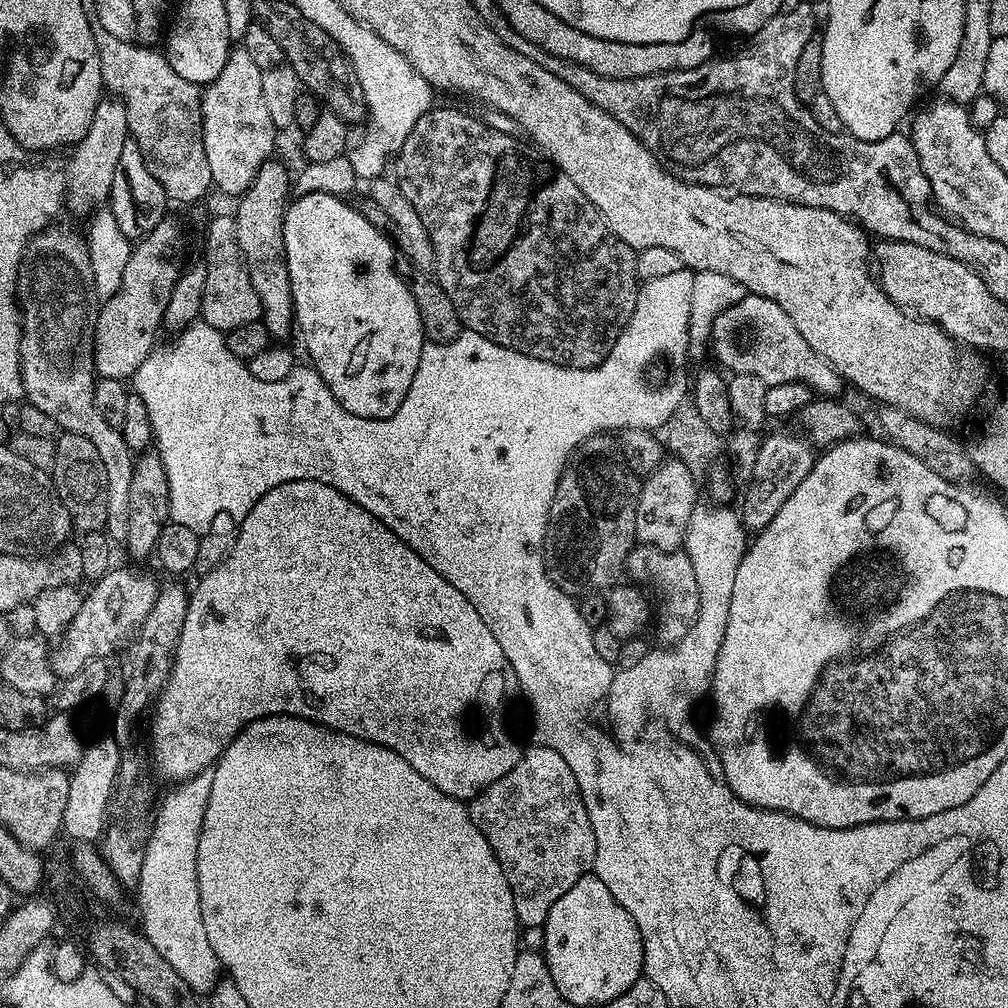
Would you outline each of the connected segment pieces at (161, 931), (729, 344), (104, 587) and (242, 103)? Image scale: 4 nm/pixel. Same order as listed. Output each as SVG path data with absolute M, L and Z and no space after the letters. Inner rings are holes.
M211 775L192 776L171 785L172 788L164 796L160 809L155 809L154 821L148 833L148 842L144 846L144 861L140 878L135 885L136 900L140 903L140 924L144 936L174 966L174 971L190 990L197 994L216 992L216 983L222 979L222 969L218 954L214 954L214 946L210 946L210 938L206 938L206 926L202 926L202 906L198 890L198 838L202 830L202 818L206 818L206 802L210 802Z
M745 294L733 308L723 308L714 318L710 348L711 344L715 363L721 369L732 368L728 370L750 374L766 385L802 382L824 398L839 397L839 392L846 388L844 377L814 351L802 334L798 334L798 326L794 326L790 314L770 298Z
M113 566L100 580L87 589L78 614L74 614L74 622L59 637L60 644L50 652L52 668L57 677L67 678L78 674L82 666L91 660L103 660L111 657L111 652L123 642L139 632L142 622L150 614L156 601L158 580L148 572L135 572L132 568Z
M243 46L229 51L226 66L213 84L203 89L200 116L203 122L203 145L216 190L238 198L252 185L258 170L275 153L277 128L263 97L263 69Z

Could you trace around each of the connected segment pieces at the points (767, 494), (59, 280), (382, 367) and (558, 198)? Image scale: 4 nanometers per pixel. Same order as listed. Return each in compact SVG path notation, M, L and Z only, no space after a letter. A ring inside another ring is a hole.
M799 431L796 432L772 432L761 439L756 460L750 465L752 481L744 492L744 505L739 505L738 508L749 533L755 534L770 526L770 522L774 522L774 514L782 510L786 498L798 490L798 482L810 474L814 463L814 448Z
M49 226L32 237L28 249L24 251L24 261L20 263L20 273L16 279L16 303L20 306L22 338L20 339L20 361L22 362L22 380L27 403L33 404L43 413L54 418L57 429L82 434L94 442L98 450L98 460L106 470L106 531L113 541L124 542L128 539L130 522L130 482L134 454L120 436L119 427L113 421L102 418L94 406L94 386L98 379L96 364L92 360L94 341L92 335L96 329L98 297L96 279L92 273L92 263L88 245L72 232L61 226Z
M306 193L297 195L288 205L284 214L284 249L286 250L286 266L290 270L290 290L292 291L292 311L298 332L304 335L304 344L308 347L311 367L330 386L330 394L338 398L338 402L350 414L358 414L358 418L385 420L390 418L402 406L410 386L414 382L414 370L418 370L418 358L426 343L422 318L418 314L418 306L410 294L407 283L397 274L392 256L392 244L384 237L385 233L376 228L355 207L347 204L347 199L332 196L330 193Z
M433 106L426 114L422 114L422 118L418 118L418 122L414 122L414 130L410 130L406 142L402 142L399 152L396 153L394 179L399 184L402 194L410 198L410 206L418 210L422 226L426 226L430 234L436 259L434 279L442 286L442 290L446 290L446 298L454 302L454 310L458 310L460 323L467 331L477 332L490 338L490 342L498 342L527 356L542 358L546 362L554 362L564 368L597 368L608 357L613 342L620 336L626 322L630 322L630 314L634 314L638 291L637 249L626 246L626 242L619 240L610 231L607 222L601 218L590 198L586 198L586 194L582 194L582 190L574 186L572 179L561 168L543 159L531 160L520 149L520 144L516 140L518 139L515 135L492 129L479 115L470 116L466 112L459 112L456 108Z

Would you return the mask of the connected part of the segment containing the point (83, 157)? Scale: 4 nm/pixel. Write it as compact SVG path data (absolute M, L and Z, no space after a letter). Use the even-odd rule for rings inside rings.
M115 94L105 95L98 102L94 122L86 134L71 149L72 161L67 161L68 174L67 195L70 204L78 211L84 212L91 204L100 204L109 199L112 194L114 170L118 166L118 157L122 155L122 146L130 142L128 123L126 122L126 106Z

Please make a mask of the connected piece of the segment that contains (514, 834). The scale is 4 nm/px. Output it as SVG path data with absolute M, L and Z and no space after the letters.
M536 742L533 748L525 747L521 751L520 761L510 774L502 774L498 782L486 786L486 790L471 800L468 813L474 826L482 830L486 842L490 842L490 850L494 850L502 866L506 882L510 882L516 919L524 928L543 928L550 906L554 906L554 902L558 902L558 898L562 898L578 878L589 875L596 862L594 830L590 826L590 814L586 814L574 770L566 766L566 758L562 758L558 750L550 750L543 742Z

